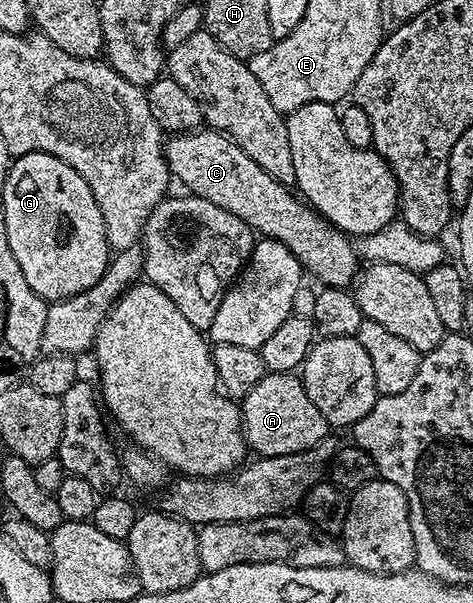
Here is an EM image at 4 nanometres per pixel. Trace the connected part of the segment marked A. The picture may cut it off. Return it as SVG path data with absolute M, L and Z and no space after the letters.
M268 372L242 398L242 423L247 445L256 451L257 457L277 456L278 454L298 454L307 448L320 444L329 435L330 425L322 418L322 410L310 402L310 394L306 394L303 379L296 372Z

